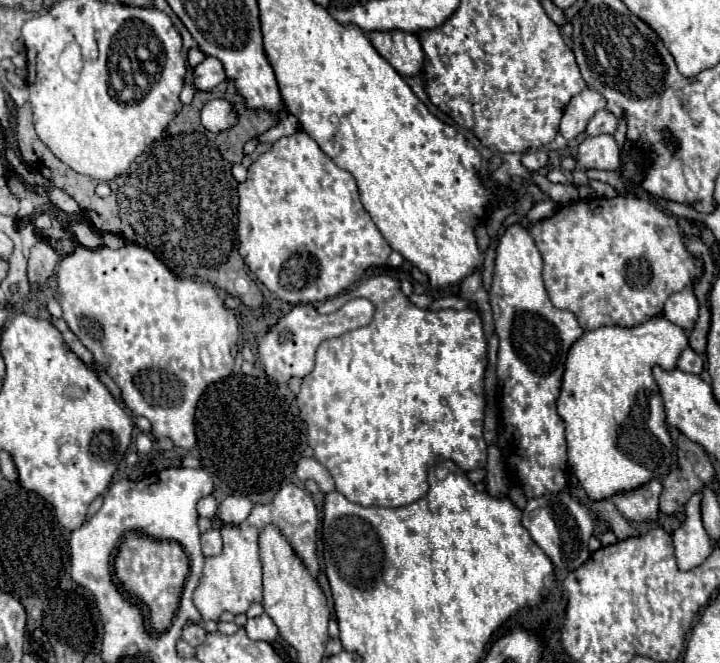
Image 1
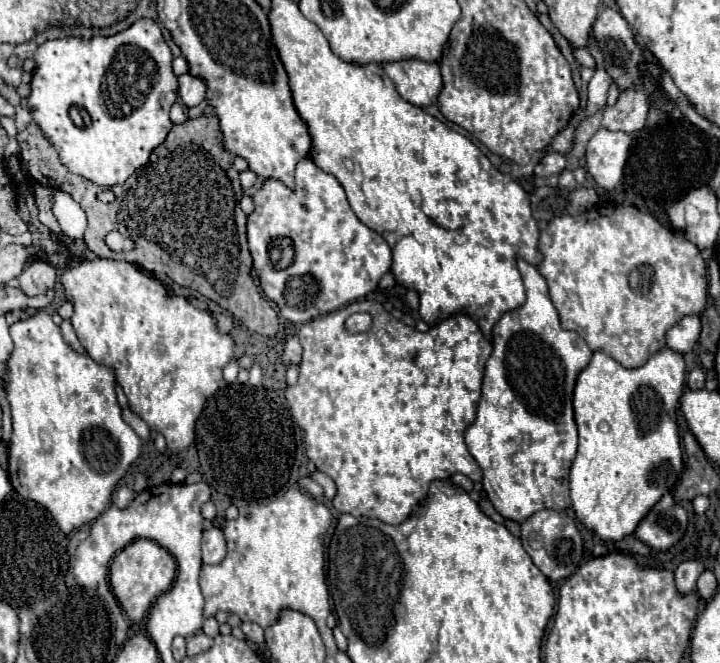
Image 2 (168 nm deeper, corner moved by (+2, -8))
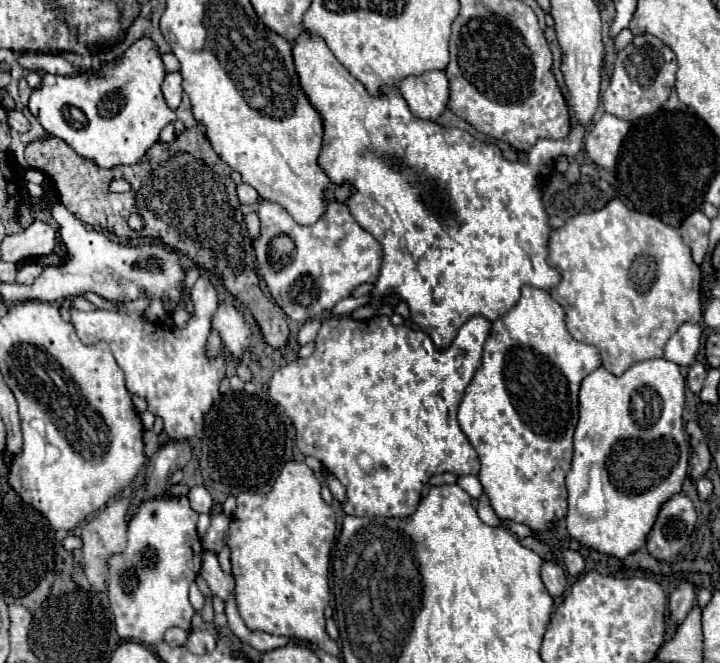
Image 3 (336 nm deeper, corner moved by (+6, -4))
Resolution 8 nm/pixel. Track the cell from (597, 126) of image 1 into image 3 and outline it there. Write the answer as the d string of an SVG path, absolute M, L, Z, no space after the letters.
M650 34L636 36L632 44L628 44L616 58L610 86L602 94L604 110L626 122L628 120L634 122L640 116L650 116L658 112L674 88L674 80L676 80L674 74L676 74L674 52Z

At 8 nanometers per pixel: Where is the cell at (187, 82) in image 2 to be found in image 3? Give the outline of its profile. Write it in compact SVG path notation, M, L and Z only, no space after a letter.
M170 72L166 78L164 78L164 84L162 84L162 92L164 92L164 98L166 98L166 104L176 110L182 102L182 76L178 72Z

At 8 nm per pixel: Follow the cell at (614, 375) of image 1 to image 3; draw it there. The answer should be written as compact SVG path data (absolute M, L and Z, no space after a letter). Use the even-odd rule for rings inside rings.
M664 358L638 362L630 368L630 374L622 374L622 376L614 376L604 366L600 366L582 380L580 396L578 396L580 418L574 432L574 458L572 458L572 468L565 478L568 491L566 522L568 522L568 534L574 540L598 552L612 554L616 558L626 558L630 552L636 552L646 544L646 534L650 532L650 526L654 524L654 518L662 502L666 502L670 494L680 492L684 478L688 476L690 446L686 442L684 420L682 420L684 390L686 384L678 364ZM590 464L598 464L602 470L602 486L606 496L606 512L602 520L592 520L578 514L578 496L586 488L586 468Z

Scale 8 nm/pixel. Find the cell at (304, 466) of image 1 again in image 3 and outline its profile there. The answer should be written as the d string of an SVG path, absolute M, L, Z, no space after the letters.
M324 474L324 478L326 478L326 484L328 484L328 488L330 488L334 500L342 502L342 500L344 500L344 486L342 486L332 474Z

